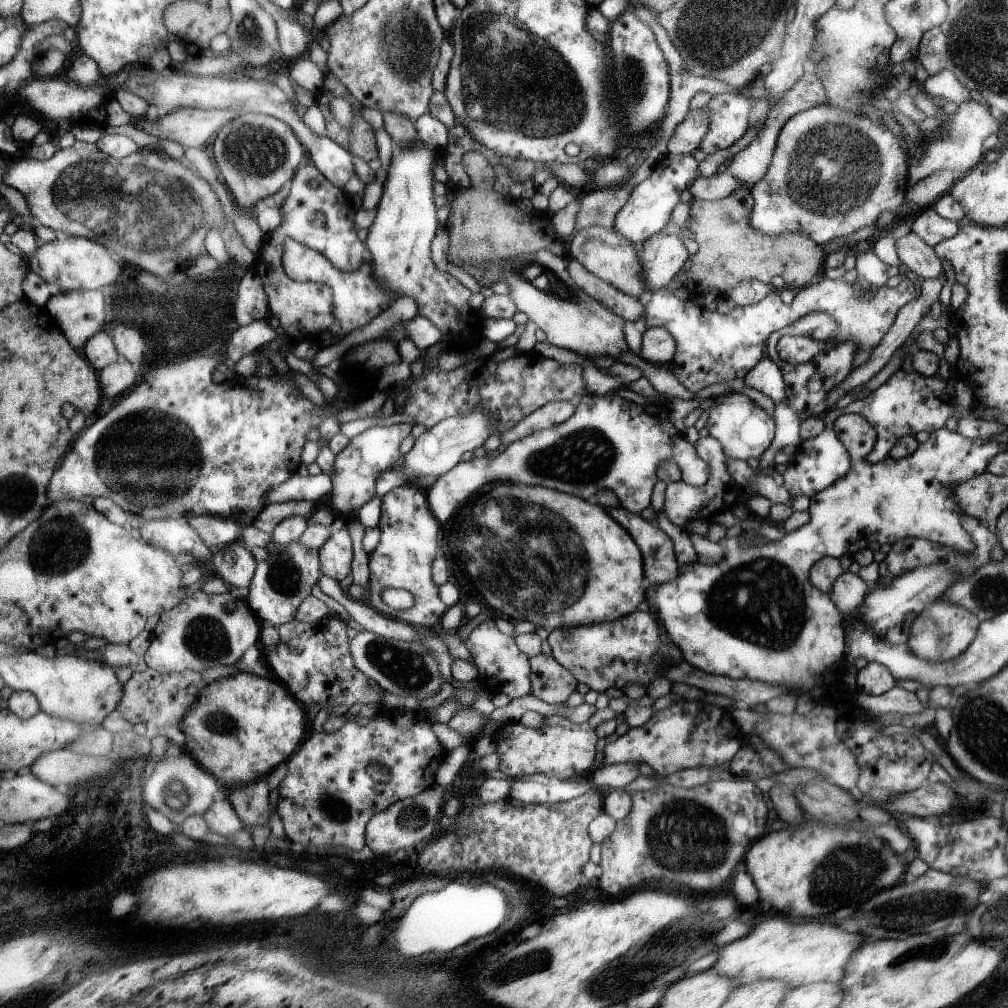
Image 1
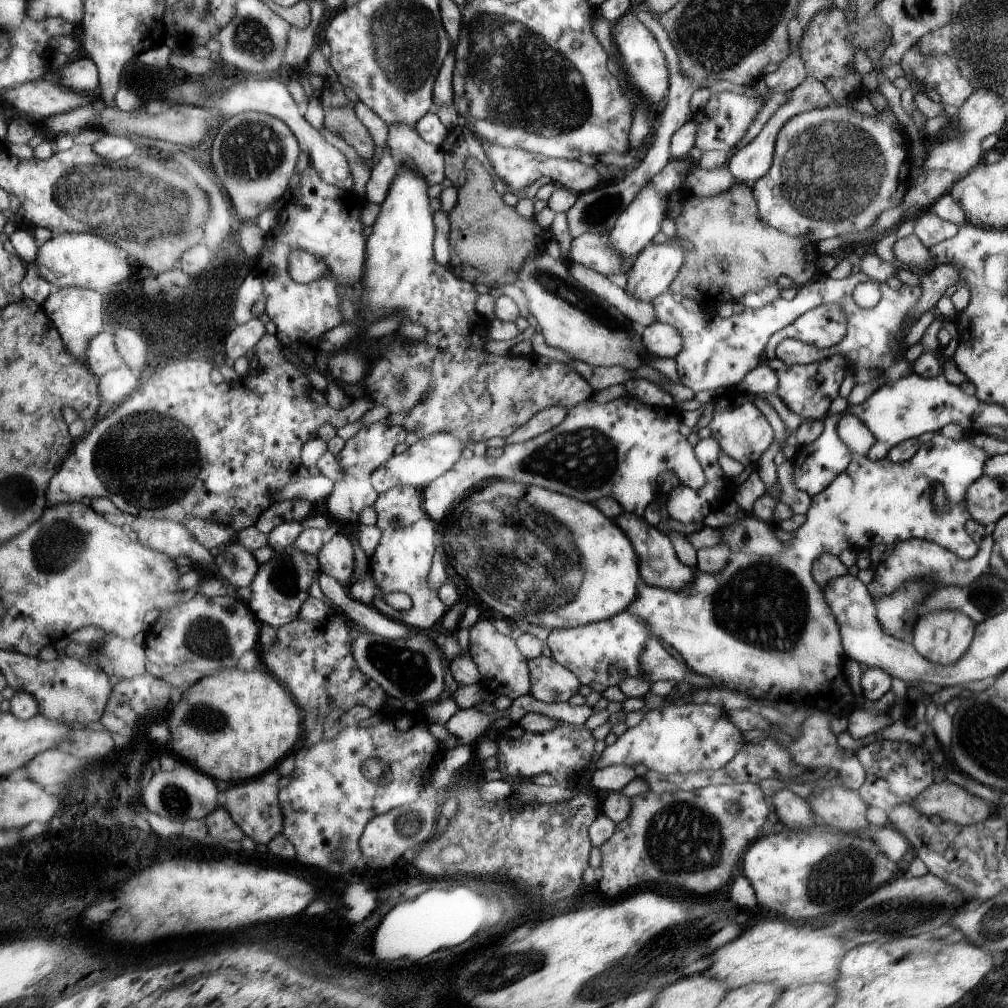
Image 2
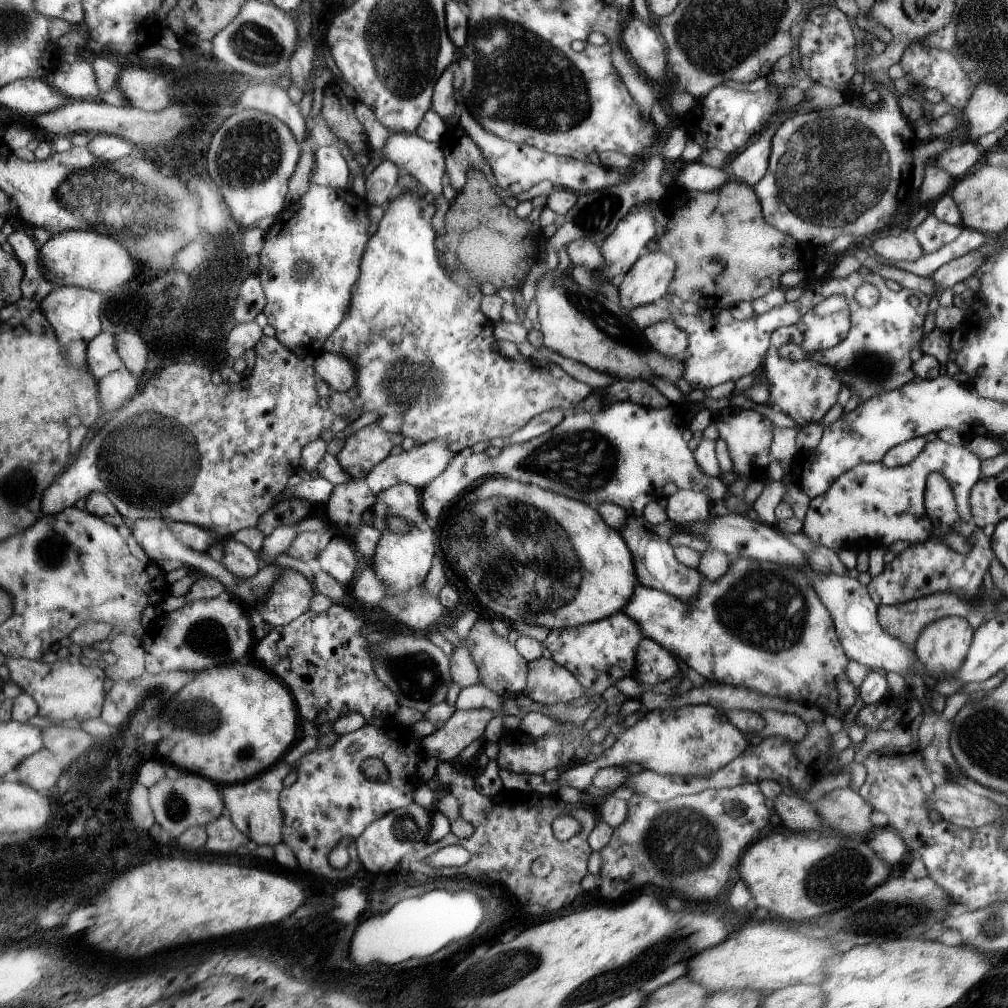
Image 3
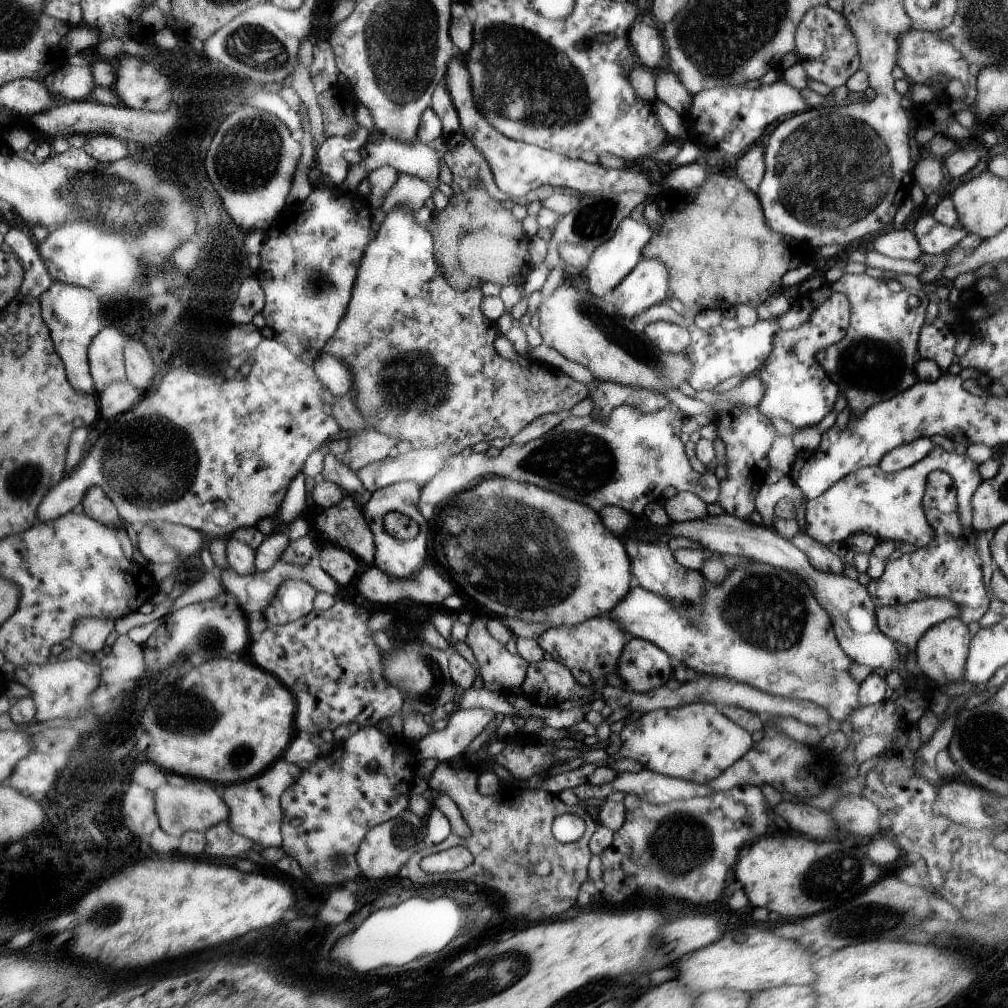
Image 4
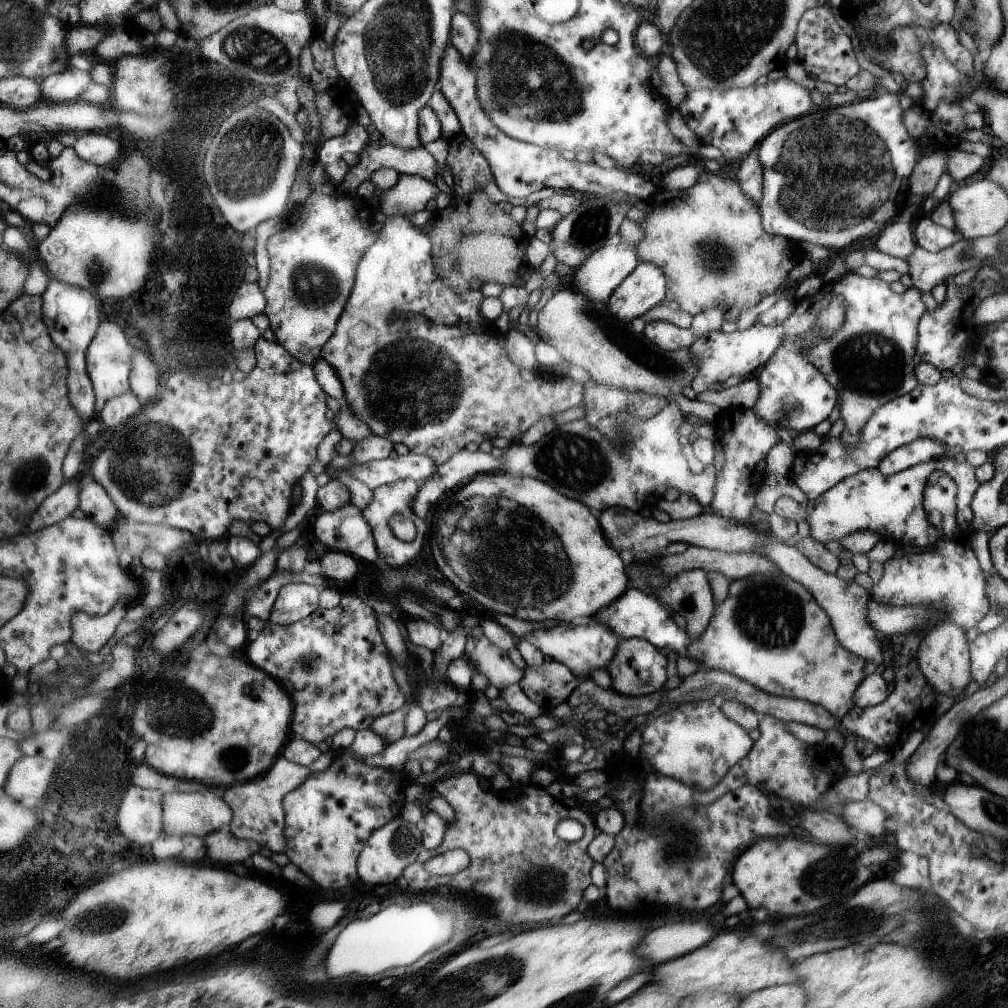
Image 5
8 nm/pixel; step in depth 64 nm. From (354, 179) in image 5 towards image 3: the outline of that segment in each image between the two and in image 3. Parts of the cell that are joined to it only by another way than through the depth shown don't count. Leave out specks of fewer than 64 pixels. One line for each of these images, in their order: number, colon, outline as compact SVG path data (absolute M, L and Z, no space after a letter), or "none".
3: M391 132L389 140L383 148L383 160L393 160L401 168L403 174L415 176L421 182L421 186L425 188L425 192L431 192L435 196L435 200L433 200L435 214L429 222L431 222L435 234L439 234L439 238L443 238L447 234L447 228L449 228L447 220L445 220L447 212L449 212L449 204L441 194L443 192L443 176L447 174L447 156L445 156L445 150L441 146L441 142L433 144L433 142L425 140L423 136L419 136L417 132L415 134L411 134L411 132Z
4: M383 138L381 144L367 144L363 150L363 162L359 166L351 166L351 172L349 172L349 178L347 182L343 182L341 190L347 192L347 194L357 194L357 188L361 184L363 178L369 176L369 172L373 172L375 168L381 168L381 166L395 166L401 174L413 174L417 178L423 178L427 180L427 184L433 188L433 212L443 212L447 206L449 206L449 198L439 190L439 176L441 176L441 154L437 150L433 150L431 146L427 146L425 142L421 142L419 138L415 142L399 142L395 138Z

